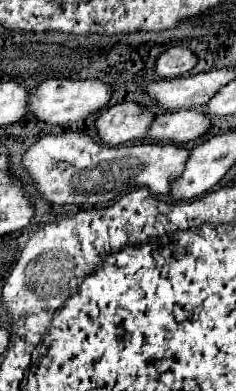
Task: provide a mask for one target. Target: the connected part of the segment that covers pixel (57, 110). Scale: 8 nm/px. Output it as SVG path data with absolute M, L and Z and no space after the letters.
M48 79L30 91L30 113L44 123L64 125L78 123L86 117L108 107L112 99L112 87L104 81L72 81L72 79Z

